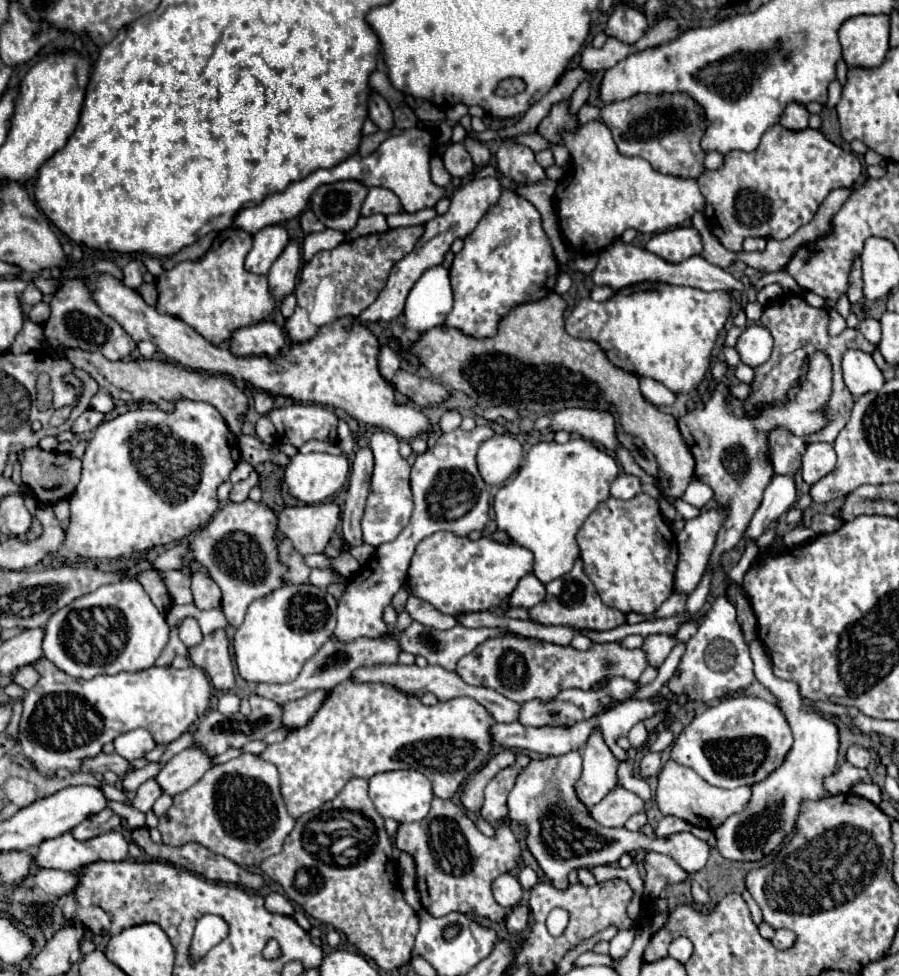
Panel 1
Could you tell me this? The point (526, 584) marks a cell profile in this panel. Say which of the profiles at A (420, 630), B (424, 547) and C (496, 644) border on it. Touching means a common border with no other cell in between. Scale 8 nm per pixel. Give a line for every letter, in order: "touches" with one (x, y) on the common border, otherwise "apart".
A: apart
B: touches (517, 584)
C: apart

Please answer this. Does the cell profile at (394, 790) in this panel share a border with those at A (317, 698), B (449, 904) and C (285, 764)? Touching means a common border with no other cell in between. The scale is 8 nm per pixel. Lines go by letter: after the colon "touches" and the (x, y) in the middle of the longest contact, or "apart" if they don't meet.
A: apart
B: touches (420, 819)
C: touches (409, 769)

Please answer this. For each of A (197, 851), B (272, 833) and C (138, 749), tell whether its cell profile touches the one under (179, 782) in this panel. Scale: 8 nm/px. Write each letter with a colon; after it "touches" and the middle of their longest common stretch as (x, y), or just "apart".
A: apart
B: touches (194, 783)
C: apart

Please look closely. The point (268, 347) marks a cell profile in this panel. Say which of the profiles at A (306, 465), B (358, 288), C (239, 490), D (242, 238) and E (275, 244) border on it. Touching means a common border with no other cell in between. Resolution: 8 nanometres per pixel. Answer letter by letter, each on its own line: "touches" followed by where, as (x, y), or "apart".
A: apart
B: touches (284, 332)
C: apart
D: touches (245, 325)
E: apart

